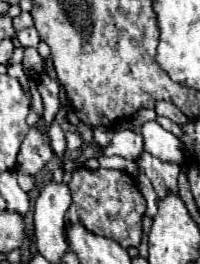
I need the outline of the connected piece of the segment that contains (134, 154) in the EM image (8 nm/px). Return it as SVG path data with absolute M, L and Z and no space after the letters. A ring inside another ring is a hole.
M133 130L115 132L109 146L103 150L105 156L121 156L121 158L131 160L131 162L137 162L139 154L143 154L143 152L145 152L143 138L139 132L133 132Z

